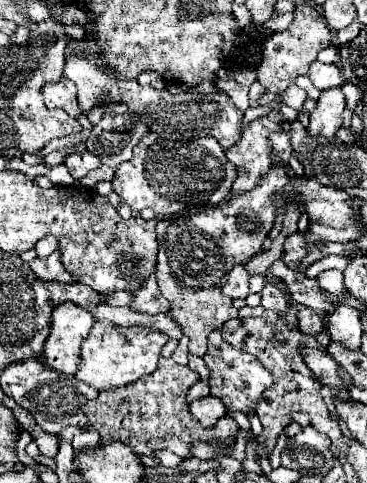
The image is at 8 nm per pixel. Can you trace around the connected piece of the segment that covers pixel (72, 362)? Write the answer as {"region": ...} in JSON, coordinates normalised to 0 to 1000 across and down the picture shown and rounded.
{"region":[[[169,627],[147,640],[136,694],[120,714],[120,747],[142,764],[202,776],[218,752],[218,714],[240,698],[240,685],[262,669],[262,656],[207,627]]]}

